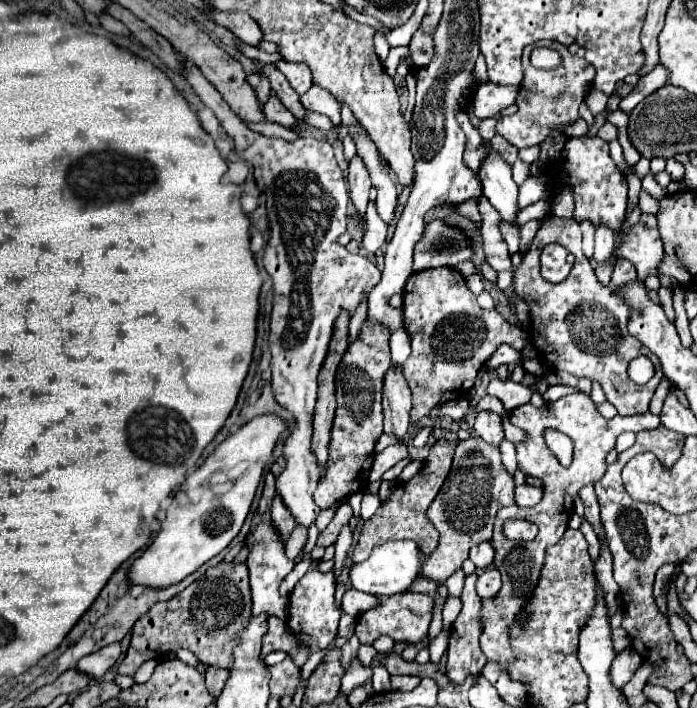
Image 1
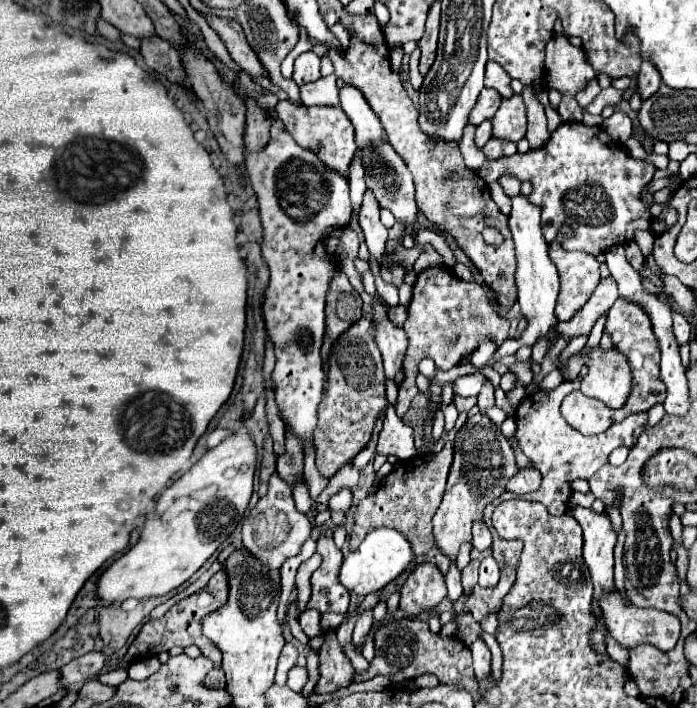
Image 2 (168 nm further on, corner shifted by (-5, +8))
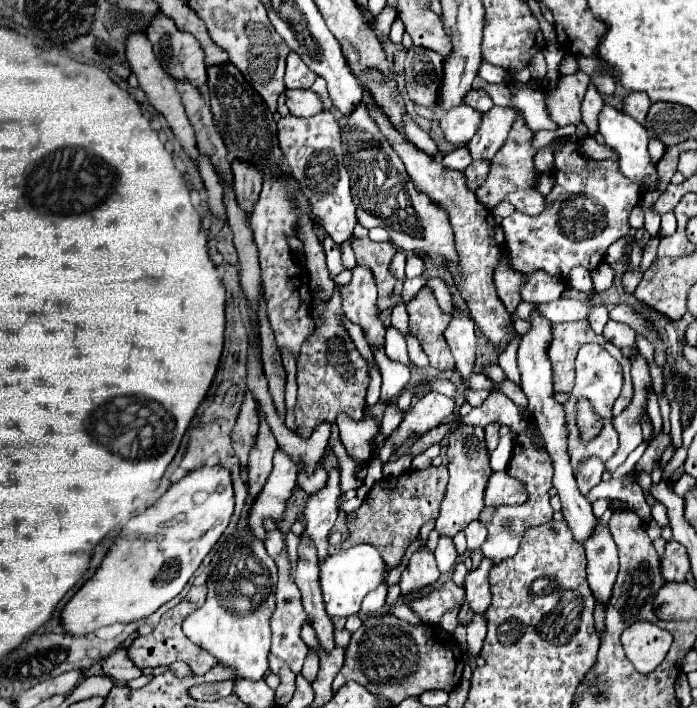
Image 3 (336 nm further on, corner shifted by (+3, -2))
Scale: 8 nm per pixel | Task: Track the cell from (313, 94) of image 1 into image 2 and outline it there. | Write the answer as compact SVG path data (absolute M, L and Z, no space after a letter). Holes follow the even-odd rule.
M325 76L301 86L301 100L305 106L339 106L339 88L335 76Z

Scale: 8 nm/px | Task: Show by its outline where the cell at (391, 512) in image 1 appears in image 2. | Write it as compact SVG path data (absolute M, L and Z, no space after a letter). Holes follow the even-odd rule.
M447 442L439 454L419 454L411 460L405 460L399 468L395 468L389 476L385 476L379 484L375 496L369 496L359 502L355 512L355 526L349 538L351 550L363 542L363 536L371 528L389 526L399 530L413 546L415 556L423 558L433 548L433 532L431 532L431 518L441 502L449 466L453 462L453 442Z

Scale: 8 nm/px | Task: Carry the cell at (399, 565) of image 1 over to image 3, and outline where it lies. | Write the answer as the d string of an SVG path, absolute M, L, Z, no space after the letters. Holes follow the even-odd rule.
M359 544L349 550L339 550L337 554L329 554L321 562L321 590L323 590L323 600L325 600L325 610L331 618L335 616L349 616L357 614L361 608L361 602L367 592L375 590L381 580L387 574L387 566L379 552L371 544Z

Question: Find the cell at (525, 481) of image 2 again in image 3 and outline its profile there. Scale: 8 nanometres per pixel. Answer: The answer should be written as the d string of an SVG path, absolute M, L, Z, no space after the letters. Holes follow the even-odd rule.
M493 472L485 488L485 506L523 504L523 500L527 500L527 496L519 480L513 480L507 472Z

